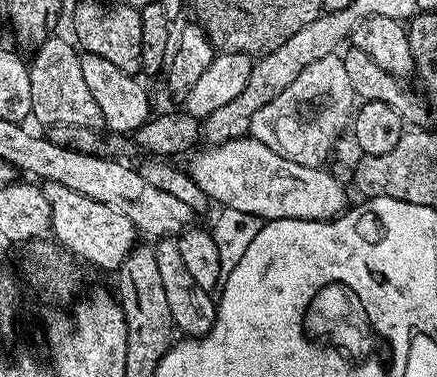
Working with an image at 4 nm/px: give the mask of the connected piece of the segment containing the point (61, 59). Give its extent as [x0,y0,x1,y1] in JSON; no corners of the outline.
[29,37,103,129]

